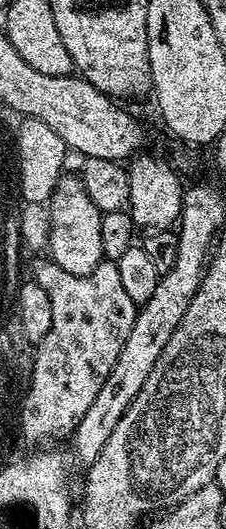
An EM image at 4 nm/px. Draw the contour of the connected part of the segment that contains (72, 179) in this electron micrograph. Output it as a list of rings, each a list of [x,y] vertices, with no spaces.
[[[62,175],[53,190],[53,196],[47,202],[50,212],[50,236],[47,247],[48,255],[54,264],[63,266],[67,274],[86,276],[99,266],[103,259],[103,238],[99,231],[101,211],[95,202],[91,202],[91,194],[83,186],[80,175]]]

